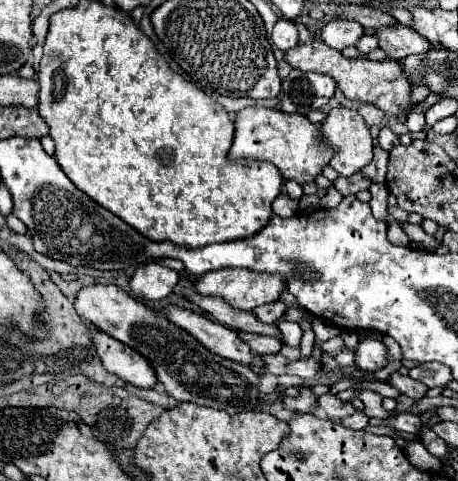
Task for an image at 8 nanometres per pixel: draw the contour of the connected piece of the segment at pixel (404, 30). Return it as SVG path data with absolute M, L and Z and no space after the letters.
M397 24L395 28L379 28L377 38L379 38L379 48L385 50L387 58L397 62L411 54L425 54L431 48L431 44L423 40L421 34L401 24Z

